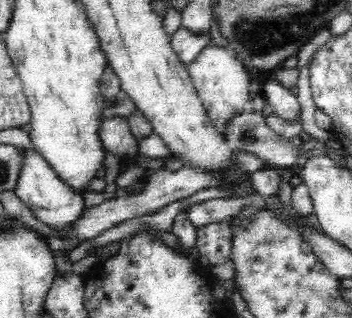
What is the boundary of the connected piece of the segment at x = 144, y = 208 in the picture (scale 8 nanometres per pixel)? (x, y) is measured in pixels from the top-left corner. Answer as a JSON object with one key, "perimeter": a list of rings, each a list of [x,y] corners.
{"perimeter":[[[188,165],[183,166],[176,172],[161,169],[146,179],[144,189],[141,193],[128,197],[113,197],[112,199],[106,199],[99,206],[93,206],[92,208],[85,207],[81,217],[72,226],[73,236],[81,241],[95,238],[102,232],[105,232],[105,230],[118,226],[127,220],[155,213],[171,202],[193,196],[193,194],[203,189],[217,187],[218,182],[219,178],[214,176],[213,173],[202,172],[202,169],[195,169]]]}

